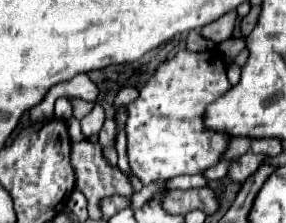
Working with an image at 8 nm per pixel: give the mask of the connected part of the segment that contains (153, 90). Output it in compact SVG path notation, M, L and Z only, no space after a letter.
M179 51L173 59L165 61L159 65L159 69L151 75L151 79L141 87L141 93L137 101L127 105L127 155L129 155L129 165L131 173L139 177L139 181L145 185L155 179L171 179L177 175L195 175L203 173L205 169L217 165L221 157L225 155L231 137L225 133L211 133L207 127L203 127L203 113L207 111L207 105L217 101L227 89L233 85L227 79L227 67L221 57L211 59L211 51Z

